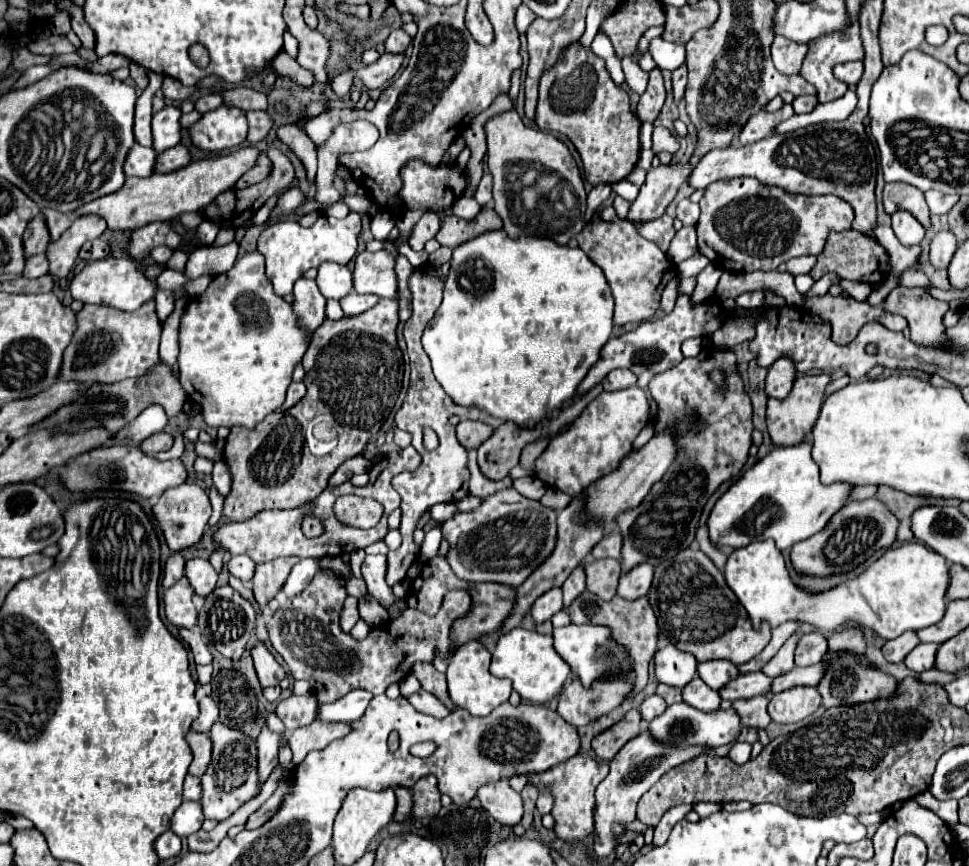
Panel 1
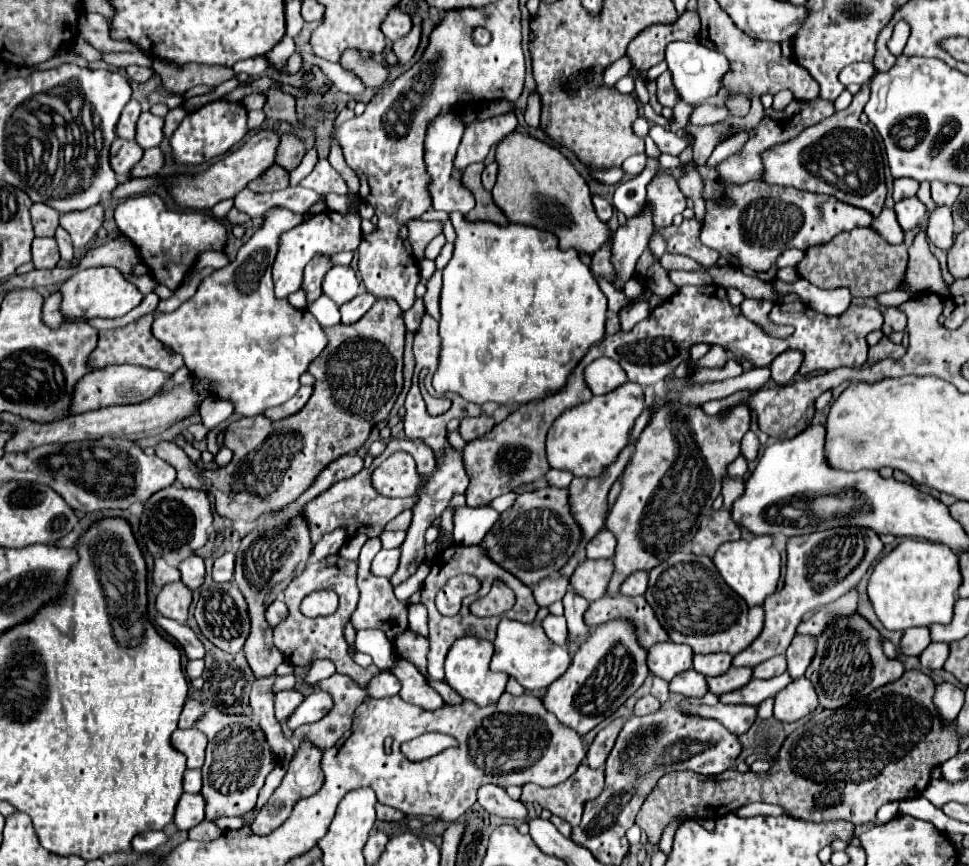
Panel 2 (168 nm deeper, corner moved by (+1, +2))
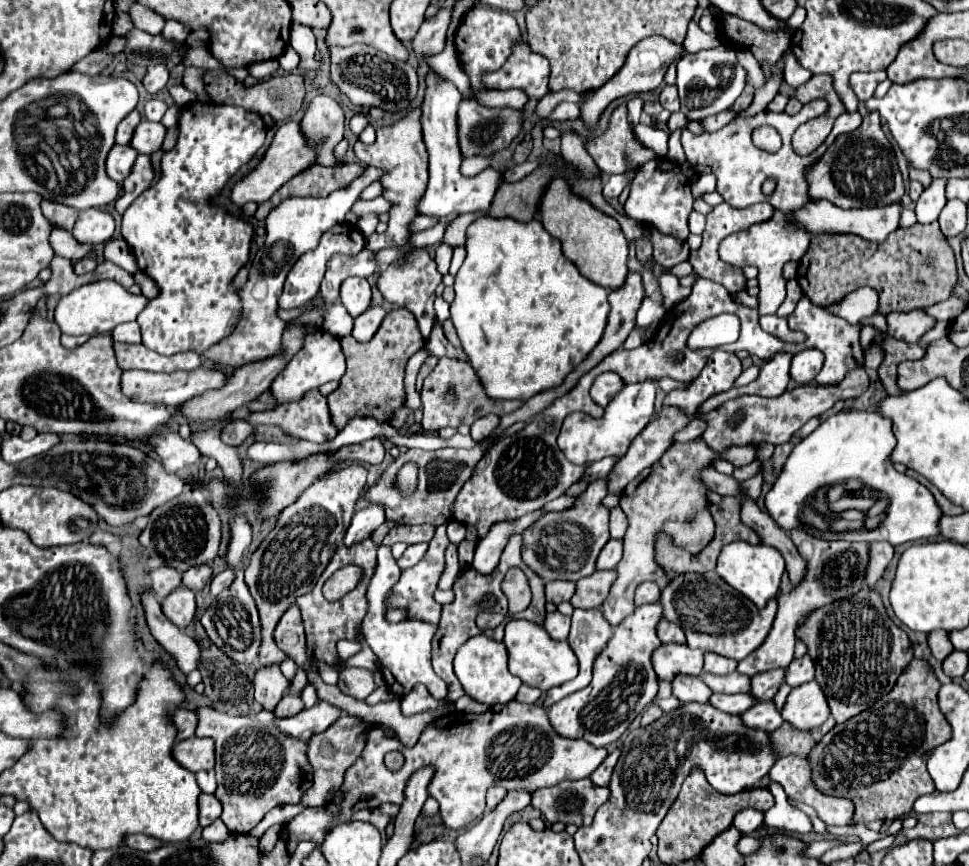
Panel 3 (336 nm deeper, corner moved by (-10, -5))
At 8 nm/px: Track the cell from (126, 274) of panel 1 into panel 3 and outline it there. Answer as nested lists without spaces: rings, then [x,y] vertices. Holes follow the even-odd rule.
[[[98,281],[98,283],[86,283],[80,289],[70,291],[64,295],[56,305],[54,321],[62,329],[62,333],[68,335],[98,335],[98,333],[110,333],[116,325],[136,321],[138,313],[146,307],[144,295],[132,295],[130,291],[122,289],[120,283],[114,281]]]

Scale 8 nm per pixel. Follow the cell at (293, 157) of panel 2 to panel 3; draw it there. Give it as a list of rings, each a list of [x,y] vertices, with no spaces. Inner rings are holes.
[[[318,95],[308,105],[300,127],[306,139],[310,139],[310,143],[314,139],[322,139],[322,147],[318,149],[318,159],[314,159],[314,163],[332,167],[334,147],[342,141],[344,133],[344,109],[334,99]]]

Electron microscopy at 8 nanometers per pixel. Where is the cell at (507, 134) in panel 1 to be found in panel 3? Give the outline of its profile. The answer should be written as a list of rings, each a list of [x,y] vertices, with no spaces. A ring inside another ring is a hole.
[[[554,177],[546,185],[542,203],[538,203],[536,217],[550,235],[562,241],[564,255],[572,263],[576,263],[584,277],[606,289],[616,289],[624,283],[628,273],[628,239],[624,237],[614,217],[604,215],[590,201],[578,199],[578,195],[570,191],[570,183],[566,183],[566,177]]]

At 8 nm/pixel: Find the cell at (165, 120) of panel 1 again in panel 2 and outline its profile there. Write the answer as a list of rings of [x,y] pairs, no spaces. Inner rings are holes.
[[[143,112],[137,120],[135,142],[141,148],[153,148],[159,146],[161,140],[163,140],[163,118],[153,116],[151,112]]]

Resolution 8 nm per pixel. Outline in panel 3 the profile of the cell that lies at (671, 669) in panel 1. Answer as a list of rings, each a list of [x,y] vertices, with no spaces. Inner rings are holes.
[[[668,643],[660,645],[652,655],[652,665],[662,681],[672,681],[676,675],[700,675],[702,673],[702,651],[690,649],[688,645]]]

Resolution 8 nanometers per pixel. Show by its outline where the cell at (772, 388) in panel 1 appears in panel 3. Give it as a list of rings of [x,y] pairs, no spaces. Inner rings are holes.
[[[806,349],[800,351],[792,357],[792,367],[790,367],[790,377],[798,385],[808,385],[814,381],[818,371],[822,369],[824,355],[818,349]]]

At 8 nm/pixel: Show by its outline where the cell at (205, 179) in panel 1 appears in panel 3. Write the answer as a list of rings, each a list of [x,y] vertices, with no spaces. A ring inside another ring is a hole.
[[[294,121],[284,123],[282,127],[278,127],[268,151],[264,153],[262,161],[258,163],[258,167],[254,171],[250,171],[246,177],[242,177],[238,183],[234,183],[232,191],[230,191],[230,201],[234,205],[244,205],[248,201],[260,203],[266,201],[274,195],[274,191],[278,191],[288,179],[292,179],[294,175],[298,175],[302,169],[310,167],[314,161],[314,151],[306,145],[306,139],[300,131],[300,125]]]

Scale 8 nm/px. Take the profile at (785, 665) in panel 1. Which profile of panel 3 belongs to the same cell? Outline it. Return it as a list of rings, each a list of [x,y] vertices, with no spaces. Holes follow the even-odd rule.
[[[772,669],[752,677],[752,695],[758,701],[768,701],[778,693],[778,687],[786,679],[786,669]]]

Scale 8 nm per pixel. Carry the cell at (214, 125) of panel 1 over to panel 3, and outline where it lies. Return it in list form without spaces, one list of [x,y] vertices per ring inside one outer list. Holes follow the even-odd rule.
[[[202,101],[184,105],[178,127],[178,143],[172,151],[164,153],[162,175],[158,183],[146,189],[122,217],[122,235],[130,245],[140,271],[152,277],[160,287],[160,295],[146,305],[142,315],[138,315],[138,325],[142,327],[142,343],[160,355],[174,355],[188,349],[202,353],[210,345],[228,337],[240,319],[242,303],[236,295],[236,289],[230,289],[230,283],[238,269],[248,263],[254,229],[246,219],[228,215],[224,209],[213,206],[211,198],[242,165],[254,157],[266,137],[266,125],[258,113],[244,111],[236,105]]]

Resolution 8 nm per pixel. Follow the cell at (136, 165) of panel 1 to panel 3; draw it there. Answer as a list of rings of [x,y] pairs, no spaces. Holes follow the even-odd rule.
[[[114,145],[108,155],[108,161],[106,161],[106,173],[114,181],[122,183],[126,179],[126,175],[130,175],[130,167],[134,167],[136,157],[138,157],[138,151],[134,151],[132,147]]]

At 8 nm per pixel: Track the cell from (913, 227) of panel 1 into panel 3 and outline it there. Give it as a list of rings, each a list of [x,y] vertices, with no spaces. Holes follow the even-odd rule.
[[[934,179],[932,185],[924,189],[920,199],[916,201],[918,223],[934,223],[938,219],[942,207],[946,205],[944,187],[946,187],[946,179]]]

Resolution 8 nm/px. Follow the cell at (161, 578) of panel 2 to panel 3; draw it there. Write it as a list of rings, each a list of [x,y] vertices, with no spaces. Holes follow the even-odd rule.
[[[158,567],[150,571],[150,587],[158,597],[170,595],[176,587],[182,585],[182,573],[172,567]]]

